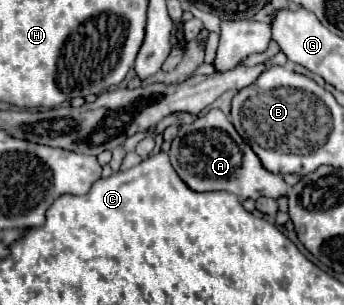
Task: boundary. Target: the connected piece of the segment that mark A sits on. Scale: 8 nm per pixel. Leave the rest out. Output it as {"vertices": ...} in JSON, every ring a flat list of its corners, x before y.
{"vertices":[[212,109,188,125,180,125,168,155,172,167,192,191,230,191,240,201,250,197,278,199,280,195,288,193,284,179,262,167,256,153,250,149,250,145,244,143,244,139,220,109]]}

